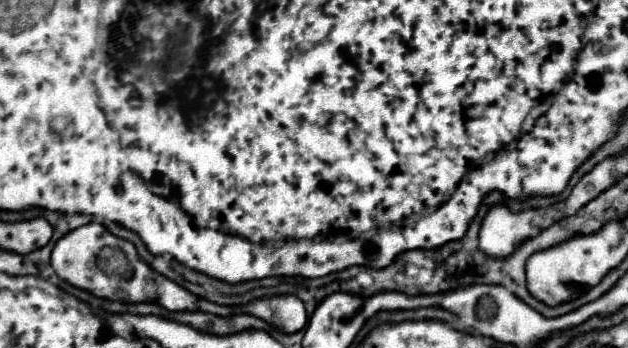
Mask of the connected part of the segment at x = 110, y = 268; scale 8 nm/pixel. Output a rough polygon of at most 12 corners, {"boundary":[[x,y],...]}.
{"boundary":[[91,222],[51,252],[59,278],[95,296],[147,302],[155,272],[129,240]]}

